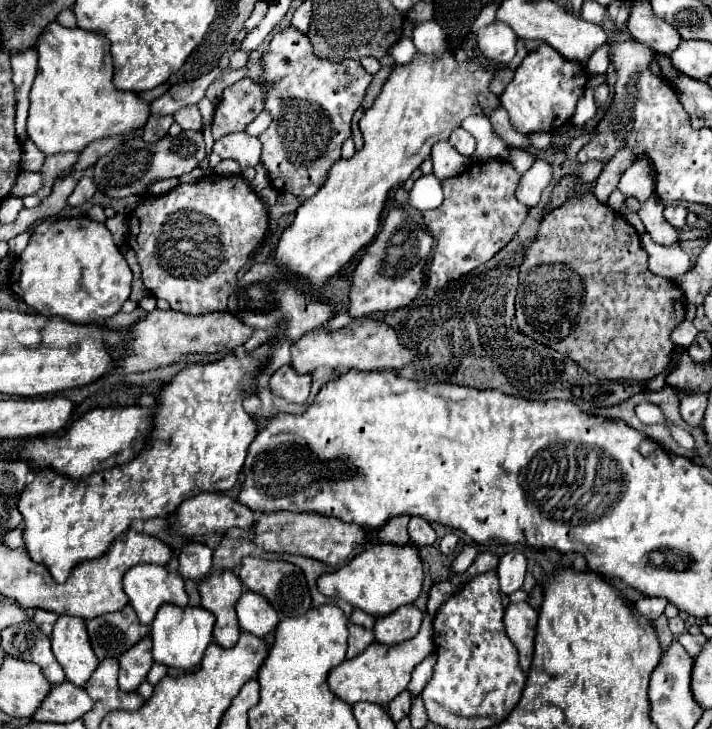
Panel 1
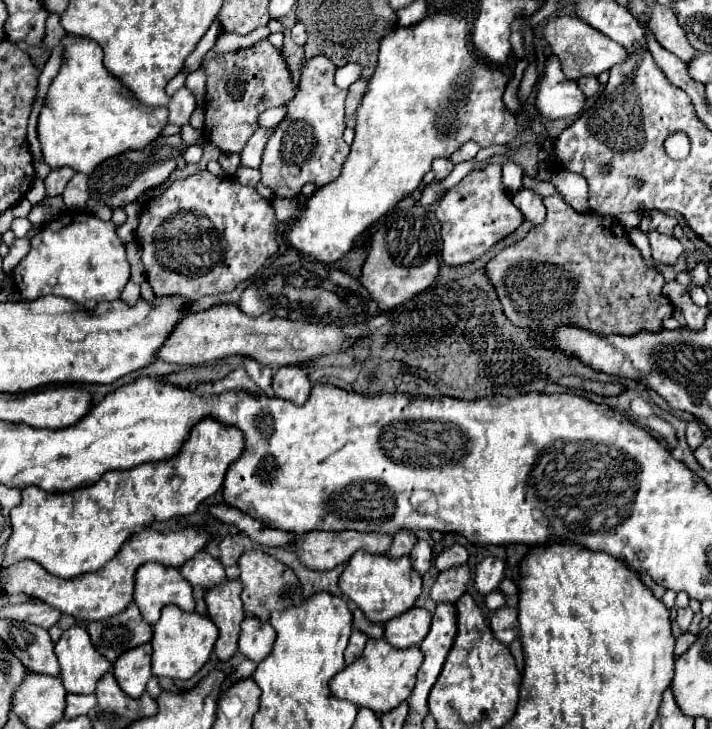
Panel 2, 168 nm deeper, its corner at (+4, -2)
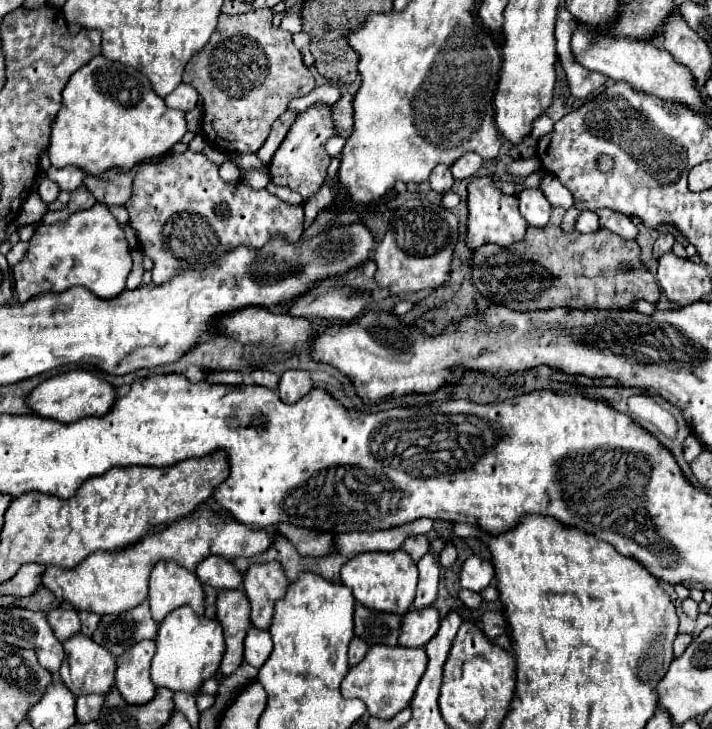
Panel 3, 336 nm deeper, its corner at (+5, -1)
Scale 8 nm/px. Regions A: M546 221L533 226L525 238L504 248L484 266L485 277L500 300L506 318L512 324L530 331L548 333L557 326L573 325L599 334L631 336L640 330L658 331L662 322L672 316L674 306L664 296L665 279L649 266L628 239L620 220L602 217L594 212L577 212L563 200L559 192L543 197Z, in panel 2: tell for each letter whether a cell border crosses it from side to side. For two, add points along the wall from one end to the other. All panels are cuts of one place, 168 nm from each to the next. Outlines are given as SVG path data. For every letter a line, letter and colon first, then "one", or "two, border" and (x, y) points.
A: one

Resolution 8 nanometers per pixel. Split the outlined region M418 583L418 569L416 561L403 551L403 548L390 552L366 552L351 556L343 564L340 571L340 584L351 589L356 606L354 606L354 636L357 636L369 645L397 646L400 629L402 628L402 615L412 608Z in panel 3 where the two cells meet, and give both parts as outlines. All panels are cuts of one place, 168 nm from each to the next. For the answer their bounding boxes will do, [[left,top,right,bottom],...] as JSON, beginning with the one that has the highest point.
[[340,548,418,615],[354,605,402,646]]

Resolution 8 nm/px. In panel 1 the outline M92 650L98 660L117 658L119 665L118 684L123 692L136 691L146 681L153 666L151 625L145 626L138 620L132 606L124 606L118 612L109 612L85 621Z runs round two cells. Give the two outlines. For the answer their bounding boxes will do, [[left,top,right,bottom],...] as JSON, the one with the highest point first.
[[85,606,151,660],[117,635,153,692]]

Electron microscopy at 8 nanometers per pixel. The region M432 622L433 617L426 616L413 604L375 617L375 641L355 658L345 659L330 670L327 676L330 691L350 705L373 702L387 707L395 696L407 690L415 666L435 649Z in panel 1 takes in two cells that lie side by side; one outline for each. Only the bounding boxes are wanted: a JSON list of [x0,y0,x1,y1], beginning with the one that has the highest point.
[[375,604,426,644],[327,616,435,707]]

